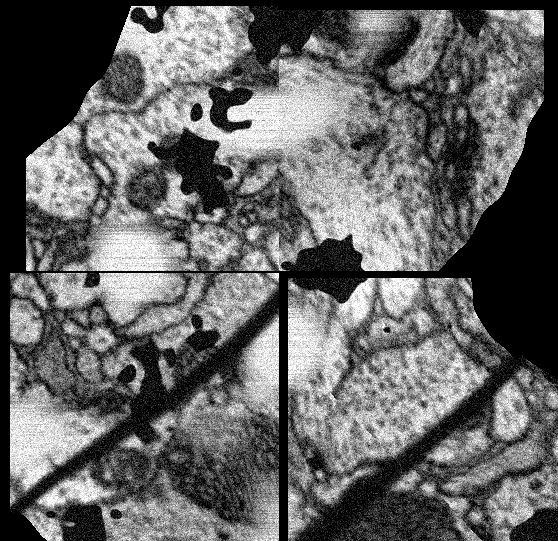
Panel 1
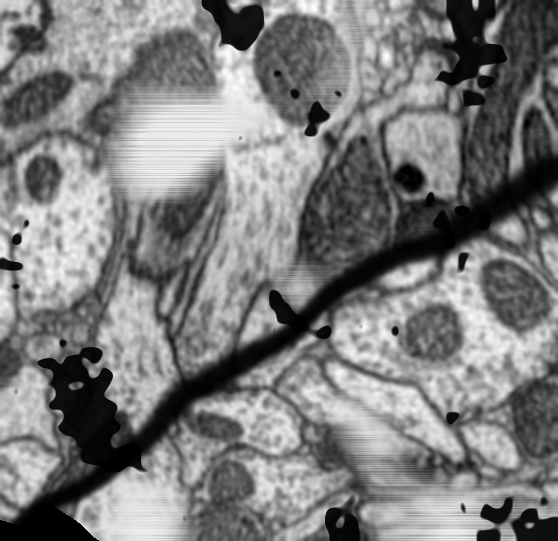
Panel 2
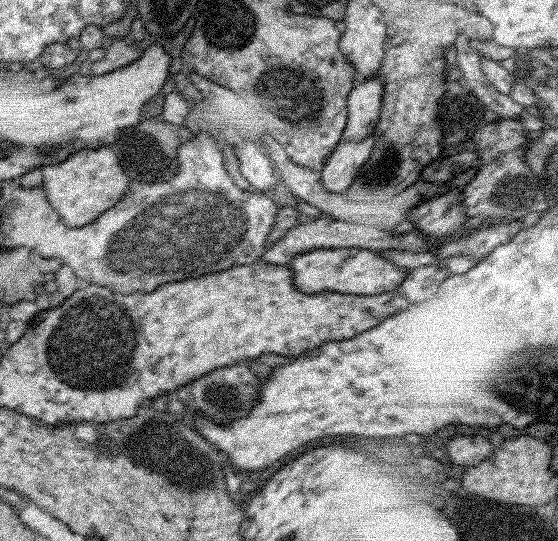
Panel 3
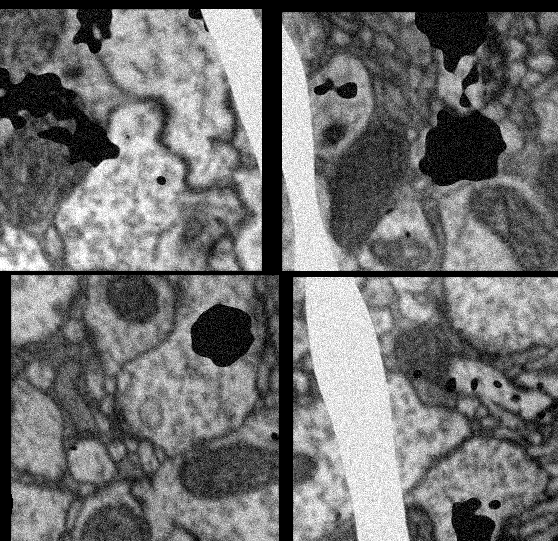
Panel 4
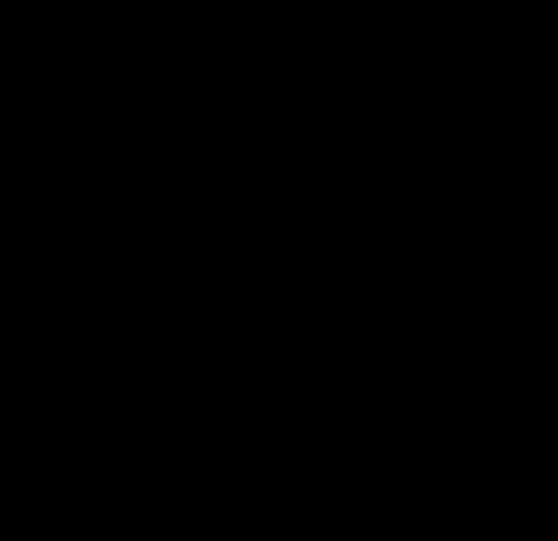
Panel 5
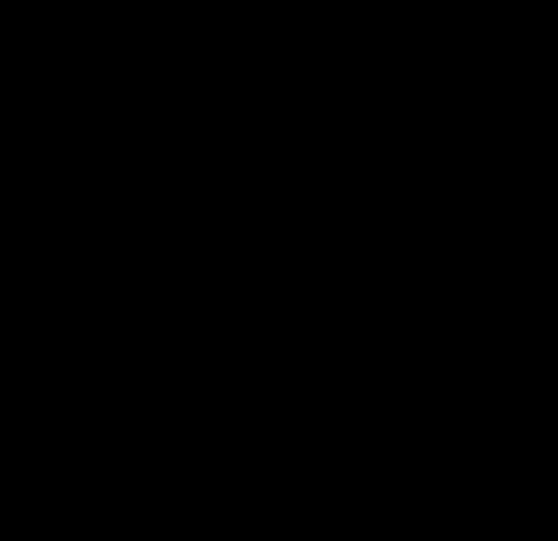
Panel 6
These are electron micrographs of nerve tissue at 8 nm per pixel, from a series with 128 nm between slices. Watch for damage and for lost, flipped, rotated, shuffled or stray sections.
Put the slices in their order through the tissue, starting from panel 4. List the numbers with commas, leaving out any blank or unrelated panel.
4, 1, 2, 3

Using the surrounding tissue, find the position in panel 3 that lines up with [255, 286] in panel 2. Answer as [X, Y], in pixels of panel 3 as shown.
[261, 293]

